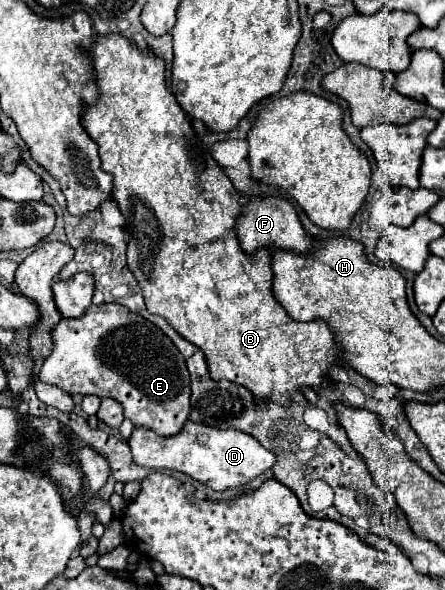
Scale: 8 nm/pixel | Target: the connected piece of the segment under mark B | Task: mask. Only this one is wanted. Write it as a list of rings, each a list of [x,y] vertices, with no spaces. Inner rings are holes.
[[[97,35],[93,45],[91,45],[91,61],[93,61],[93,83],[97,87],[97,103],[95,105],[81,105],[83,115],[83,127],[87,129],[89,137],[97,143],[99,147],[99,157],[101,157],[101,167],[103,171],[107,171],[113,177],[113,199],[117,201],[121,215],[125,217],[125,231],[129,233],[129,247],[127,247],[127,267],[129,271],[135,275],[135,279],[139,281],[139,287],[145,295],[145,303],[147,309],[151,313],[157,313],[161,317],[165,317],[177,333],[181,333],[187,341],[191,341],[193,345],[197,345],[207,359],[209,371],[211,371],[211,379],[219,381],[219,379],[229,379],[233,383],[239,383],[243,387],[247,387],[257,399],[275,399],[275,403],[287,403],[291,399],[293,393],[299,393],[301,387],[319,387],[321,379],[327,375],[327,365],[329,363],[337,363],[339,359],[339,347],[333,341],[333,333],[329,331],[329,327],[315,319],[315,321],[305,321],[299,323],[295,319],[289,317],[289,313],[275,301],[273,297],[273,269],[272,255],[270,250],[260,248],[255,253],[245,253],[239,247],[239,241],[235,237],[235,221],[241,213],[241,195],[239,191],[233,187],[233,183],[229,181],[229,177],[223,173],[223,169],[219,167],[219,163],[203,149],[201,139],[197,137],[197,133],[193,131],[193,127],[189,129],[189,119],[187,113],[179,107],[175,95],[169,91],[167,81],[165,81],[165,61],[163,57],[151,53],[151,51],[143,51],[139,47],[133,47],[131,39],[123,37],[123,35]]]

